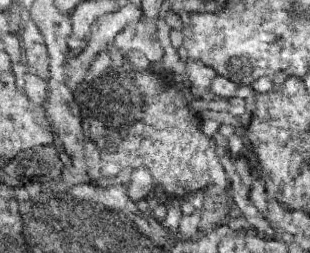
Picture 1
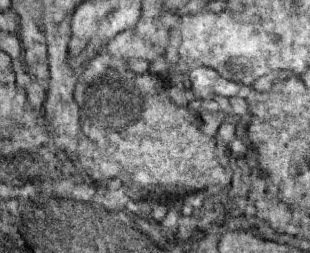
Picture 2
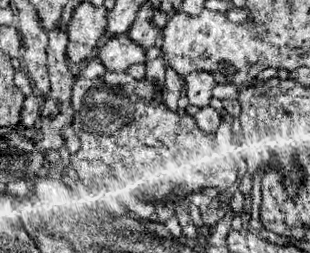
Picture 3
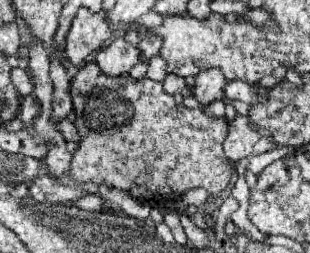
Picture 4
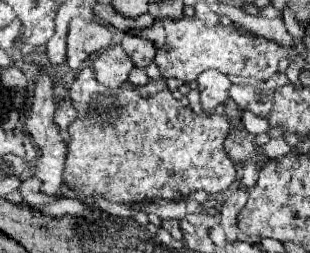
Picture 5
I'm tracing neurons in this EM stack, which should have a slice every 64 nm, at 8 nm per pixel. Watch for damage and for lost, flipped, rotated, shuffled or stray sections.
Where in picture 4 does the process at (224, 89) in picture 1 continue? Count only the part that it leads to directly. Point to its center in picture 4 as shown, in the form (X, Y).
(235, 90)

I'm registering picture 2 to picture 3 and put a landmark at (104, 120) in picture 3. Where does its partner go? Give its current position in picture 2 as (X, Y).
(110, 116)

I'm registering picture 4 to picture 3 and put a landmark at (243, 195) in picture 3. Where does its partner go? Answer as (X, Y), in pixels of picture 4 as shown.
(237, 197)

